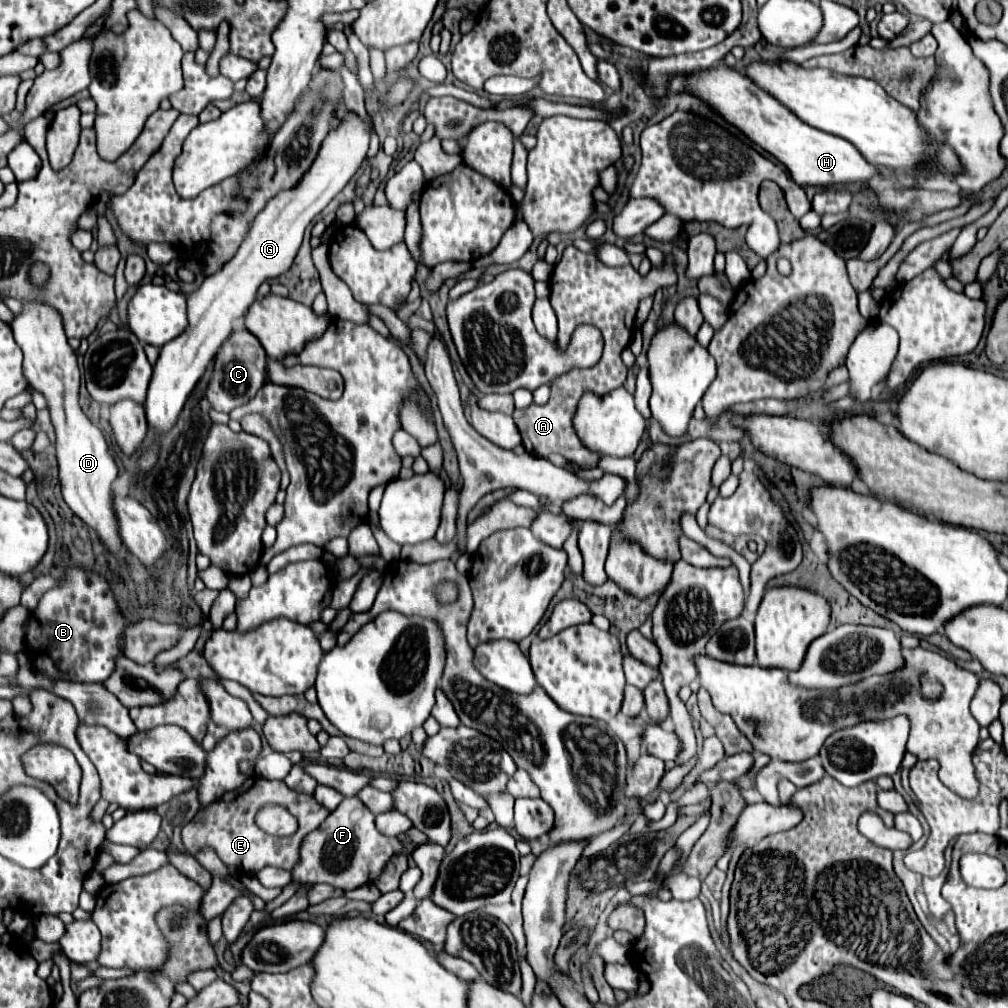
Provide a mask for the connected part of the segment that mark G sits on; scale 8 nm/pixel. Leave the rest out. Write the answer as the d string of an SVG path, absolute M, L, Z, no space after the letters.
M346 111L338 125L324 137L314 163L302 175L298 185L280 191L256 215L254 225L240 245L238 255L228 261L218 273L204 279L204 283L196 291L186 293L188 327L182 335L160 349L158 363L154 365L154 377L148 387L144 409L152 431L164 435L166 431L170 431L170 427L174 427L174 423L178 421L178 413L186 403L186 397L204 375L220 345L230 335L234 321L238 321L254 303L260 283L274 279L290 269L310 221L344 189L344 185L356 175L362 161L366 159L372 131L372 119L366 121L354 111Z

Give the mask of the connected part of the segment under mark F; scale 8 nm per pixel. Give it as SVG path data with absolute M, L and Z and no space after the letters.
M358 797L344 799L330 817L302 841L298 865L292 869L292 879L302 883L328 883L336 889L358 889L382 873L390 857L404 853L398 839L382 837L374 825L374 813Z

